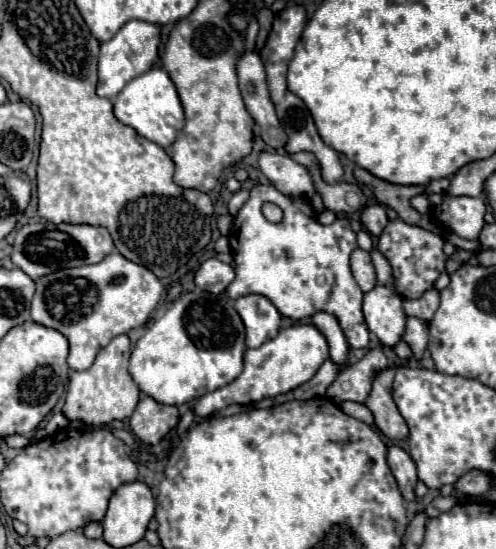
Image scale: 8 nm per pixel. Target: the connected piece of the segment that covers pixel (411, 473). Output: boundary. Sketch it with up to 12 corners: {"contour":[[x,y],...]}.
{"contour":[[389,447],[387,461],[403,499],[415,499],[417,469],[407,451]]}

